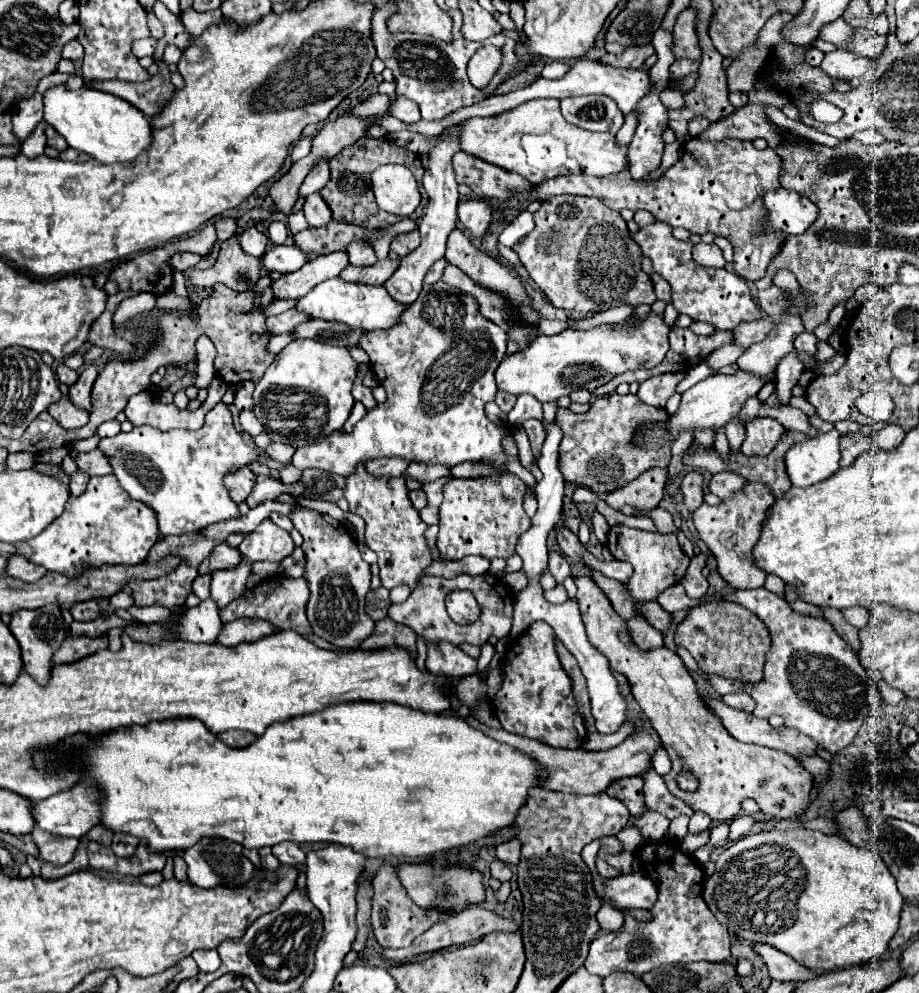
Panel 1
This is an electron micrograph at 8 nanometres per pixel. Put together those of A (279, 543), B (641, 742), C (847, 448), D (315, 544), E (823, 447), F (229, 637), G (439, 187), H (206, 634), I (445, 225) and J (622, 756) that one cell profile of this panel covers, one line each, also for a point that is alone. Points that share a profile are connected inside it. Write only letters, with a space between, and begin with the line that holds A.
A
B J
C
D
E
F
G I
H

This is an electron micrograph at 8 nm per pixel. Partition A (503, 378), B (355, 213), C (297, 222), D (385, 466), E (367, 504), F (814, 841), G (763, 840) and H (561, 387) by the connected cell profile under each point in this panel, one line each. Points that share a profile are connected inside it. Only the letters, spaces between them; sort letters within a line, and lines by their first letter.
A H
B
C
D
E
F G

